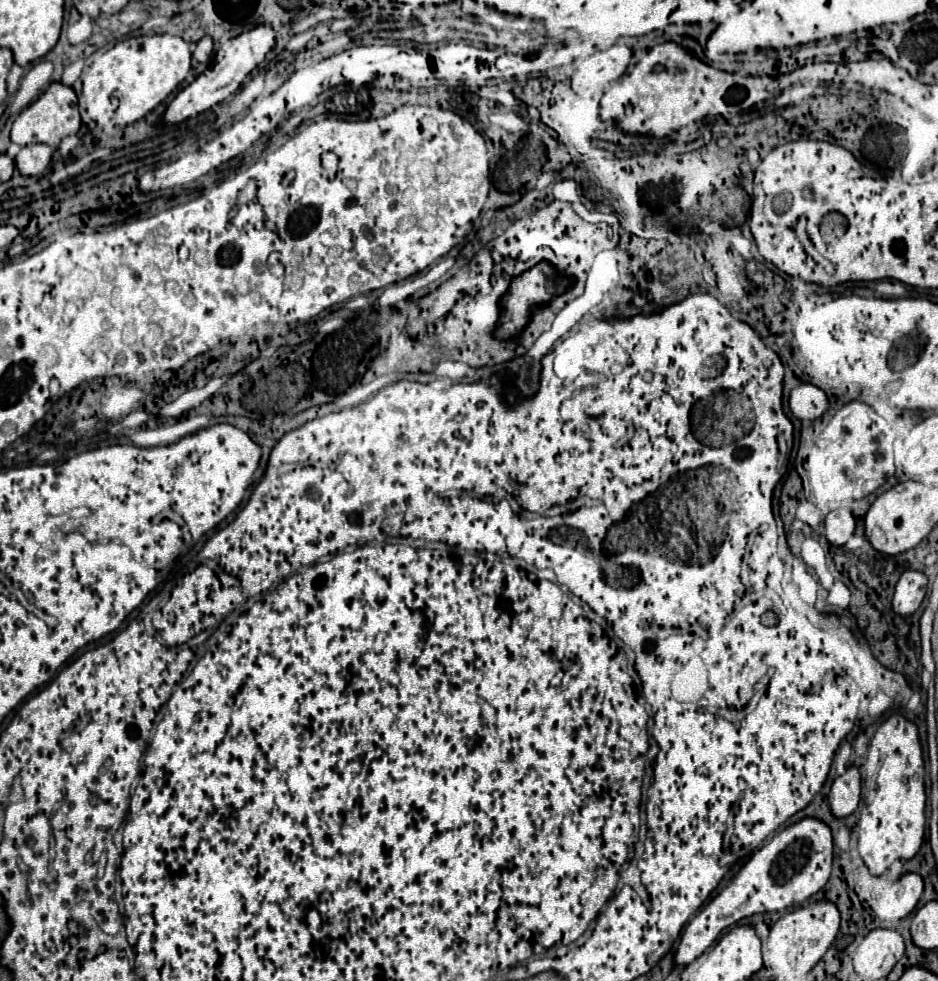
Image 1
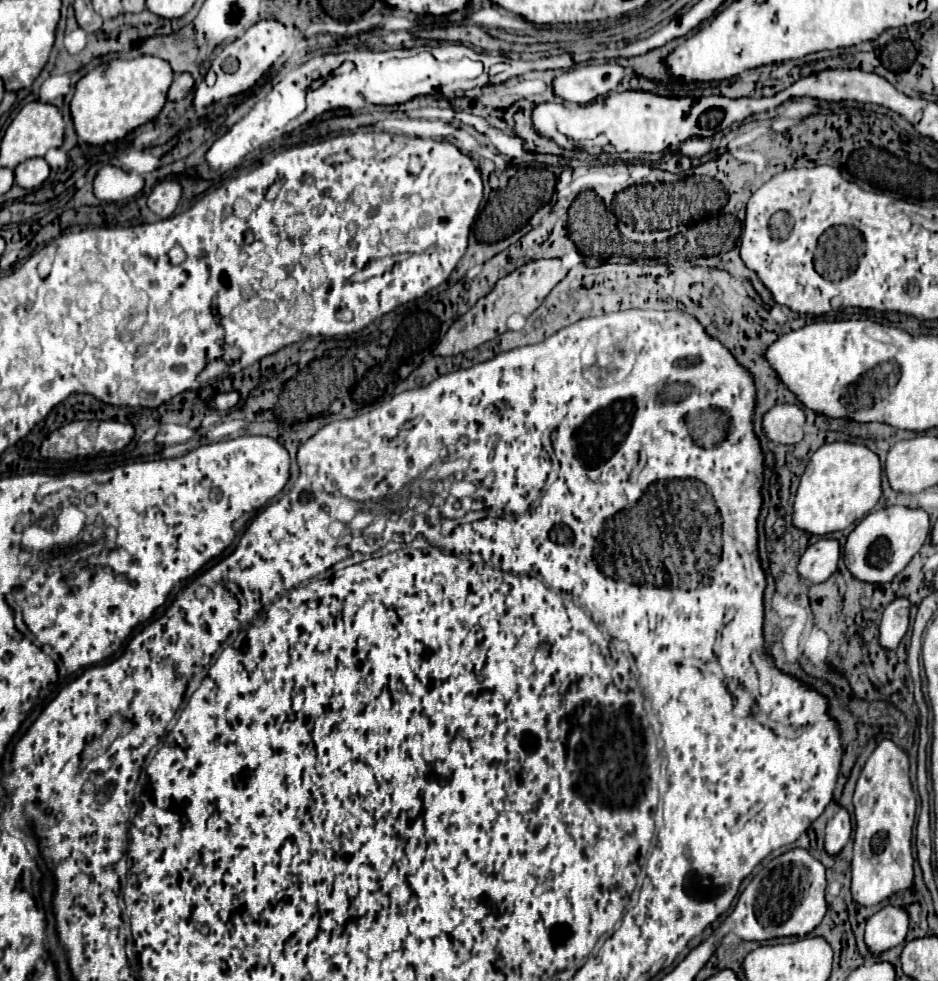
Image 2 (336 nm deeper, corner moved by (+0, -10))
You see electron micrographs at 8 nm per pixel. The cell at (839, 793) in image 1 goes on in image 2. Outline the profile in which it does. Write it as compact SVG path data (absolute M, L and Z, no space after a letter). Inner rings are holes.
M840 808L836 812L836 816L826 826L826 844L824 844L826 852L832 854L832 856L836 856L844 848L844 844L848 842L850 832L852 832L850 814L848 814L846 808Z

